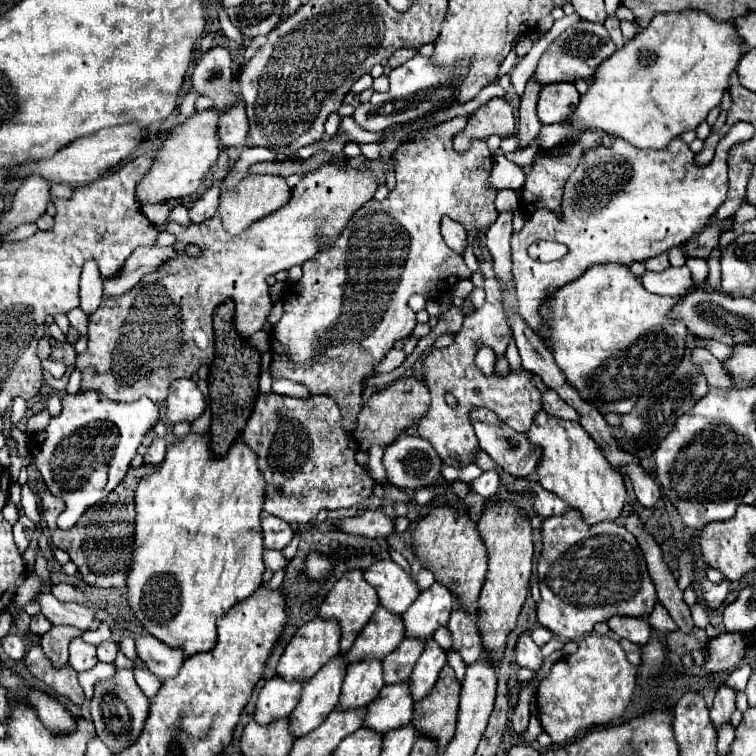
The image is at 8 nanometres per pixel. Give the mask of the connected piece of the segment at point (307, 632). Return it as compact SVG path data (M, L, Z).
M314 618L306 622L294 638L288 642L280 662L278 662L278 676L286 682L306 682L310 680L324 664L328 664L334 656L338 656L338 642L340 642L340 626L336 622L320 622L320 618Z

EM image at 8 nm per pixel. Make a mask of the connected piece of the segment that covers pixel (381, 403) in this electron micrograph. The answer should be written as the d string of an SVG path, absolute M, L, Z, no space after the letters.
M408 378L402 382L396 382L388 386L386 390L372 394L370 400L364 404L364 408L358 414L358 430L354 430L354 438L358 438L358 450L368 452L370 446L378 444L382 448L390 446L404 430L408 430L412 424L416 424L422 416L426 416L430 408L430 394L428 388L424 388L422 380Z

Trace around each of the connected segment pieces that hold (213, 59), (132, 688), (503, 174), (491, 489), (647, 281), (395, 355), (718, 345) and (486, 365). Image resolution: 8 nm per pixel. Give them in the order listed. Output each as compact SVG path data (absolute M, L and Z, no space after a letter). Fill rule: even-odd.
M214 46L202 56L192 74L192 88L202 96L212 98L218 110L228 110L228 106L238 98L238 94L234 94L234 78L230 66L230 50L224 46Z
M116 668L116 676L110 680L100 680L94 684L94 696L90 700L90 714L92 722L96 726L96 734L104 740L104 744L112 750L118 752L126 746L130 746L142 732L144 722L148 718L148 698L146 694L138 688L134 680L134 672L126 668Z
M504 156L494 158L494 168L488 178L488 188L500 192L500 190L520 190L524 186L524 170L522 166L506 160Z
M490 470L490 472L484 472L480 478L474 478L468 486L470 486L470 492L476 492L484 500L490 500L496 496L498 484L500 484L498 474L494 470Z
M688 266L668 268L664 272L646 272L642 276L642 282L648 292L660 294L660 296L682 296L694 288Z
M390 350L388 356L376 366L376 372L392 372L396 370L398 366L402 366L402 362L406 360L406 352L404 350Z
M708 338L708 350L722 362L722 360L728 360L734 352L732 352L732 346L726 346L722 342L716 342L716 340L710 340Z
M480 348L475 356L475 362L484 374L492 374L494 372L494 352L490 348Z

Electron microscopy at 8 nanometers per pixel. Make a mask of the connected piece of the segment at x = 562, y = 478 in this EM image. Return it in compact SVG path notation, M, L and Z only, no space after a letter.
M544 410L534 418L532 430L526 434L536 446L542 448L542 460L536 468L538 482L544 490L556 494L570 508L578 510L588 526L598 522L618 522L626 506L624 478L608 464L604 452L578 422L548 416Z

